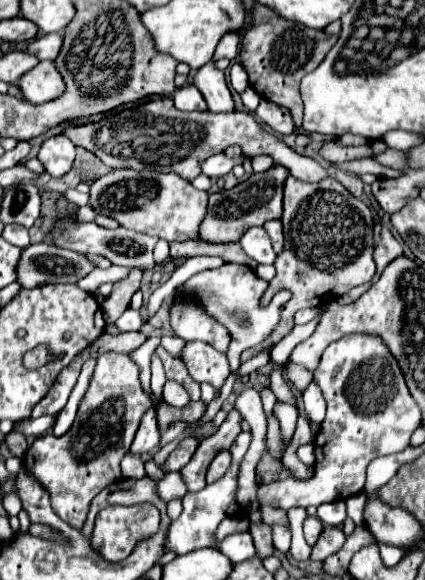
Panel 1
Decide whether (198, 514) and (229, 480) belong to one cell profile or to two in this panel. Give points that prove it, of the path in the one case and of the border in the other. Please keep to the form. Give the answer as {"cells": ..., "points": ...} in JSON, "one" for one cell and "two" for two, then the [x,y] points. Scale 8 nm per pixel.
{"cells":"one","points":[[208,519]]}

